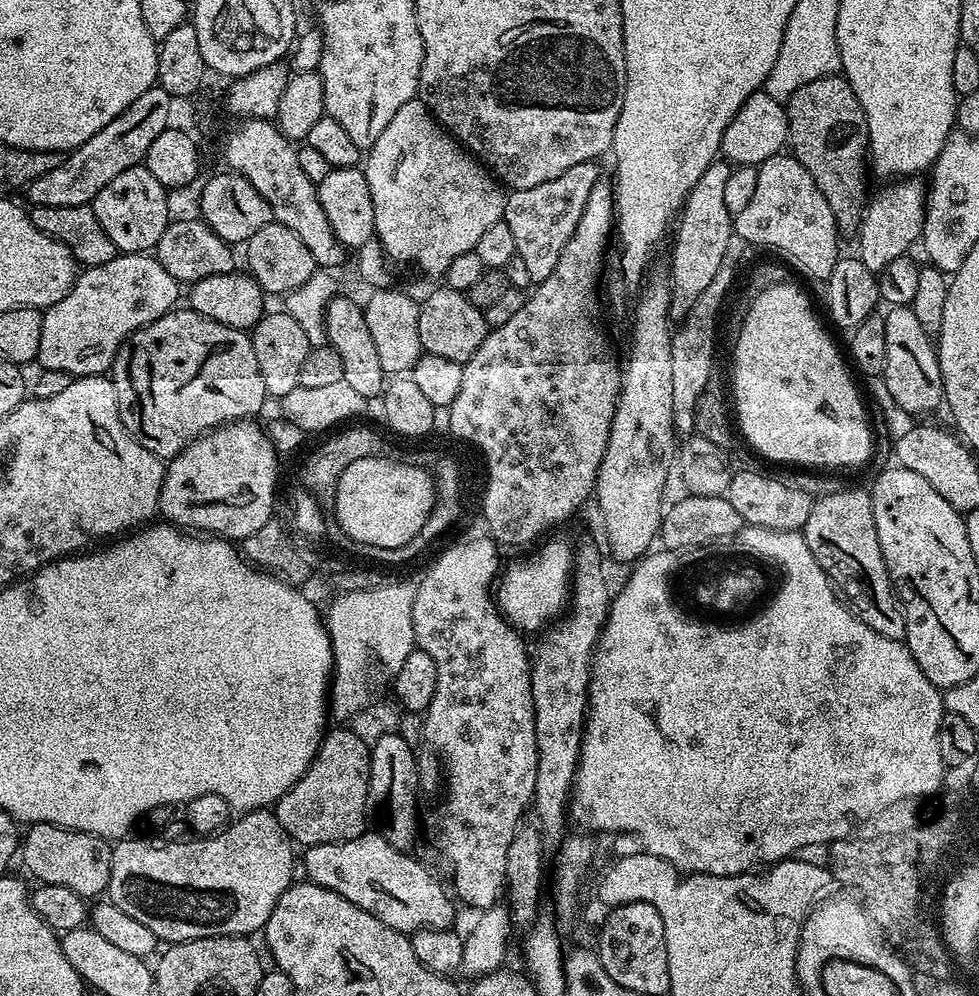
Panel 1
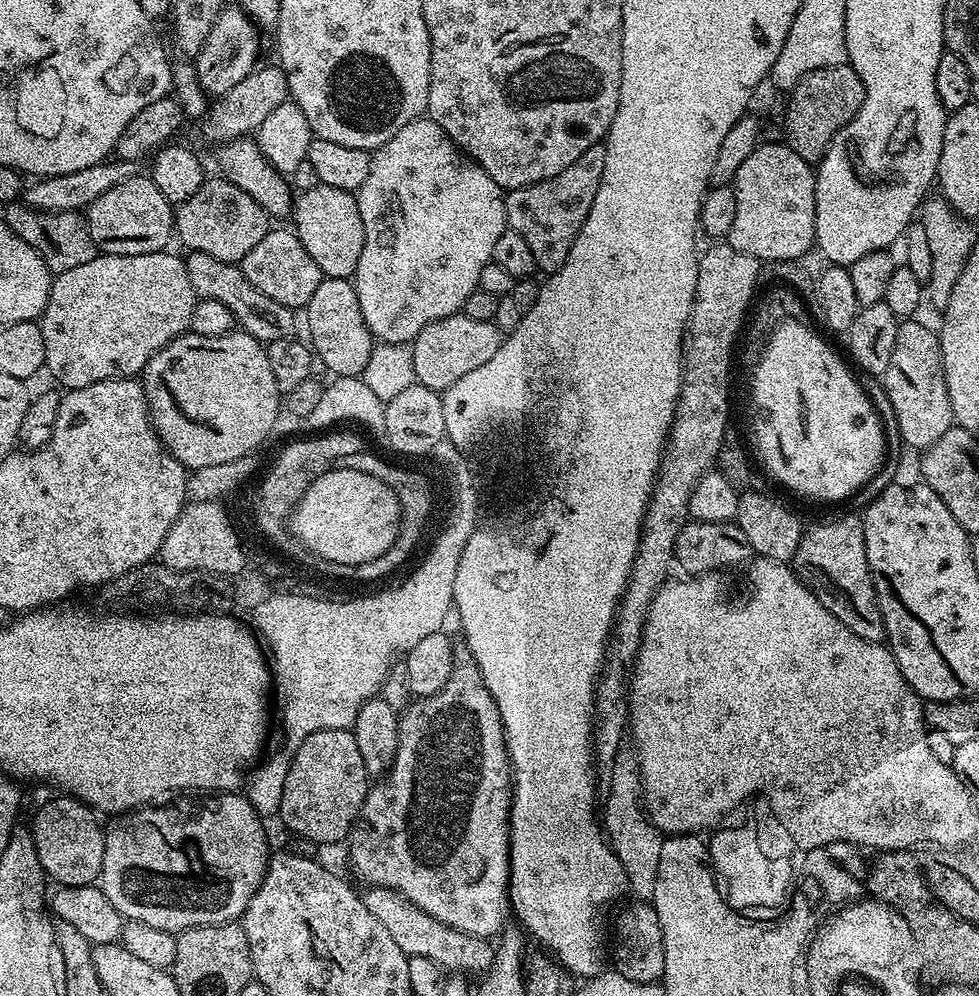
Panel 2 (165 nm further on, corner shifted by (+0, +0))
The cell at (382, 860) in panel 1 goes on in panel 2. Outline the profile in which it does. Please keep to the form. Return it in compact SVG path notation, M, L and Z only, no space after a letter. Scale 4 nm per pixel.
M369 887L367 891L363 893L366 910L370 910L370 914L374 914L374 918L378 918L378 922L382 922L382 926L386 926L390 938L394 938L394 942L398 942L398 950L402 950L408 956L430 958L432 962L438 962L438 966L448 974L469 974L468 972L483 974L487 972L492 964L494 948L485 937L471 936L462 930L454 930L450 926L438 922L430 914L418 910L418 906L411 904L402 894L389 888Z

